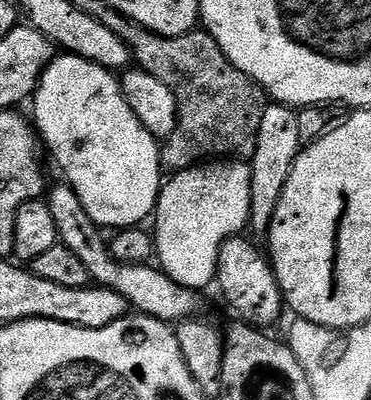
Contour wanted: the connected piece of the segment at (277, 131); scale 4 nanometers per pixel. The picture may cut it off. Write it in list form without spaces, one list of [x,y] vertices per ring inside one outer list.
[[[267,103],[264,118],[260,118],[260,138],[256,138],[256,154],[254,159],[249,161],[252,174],[252,210],[249,223],[251,229],[255,228],[262,234],[269,233],[276,206],[280,206],[280,194],[303,147],[297,111],[285,104]]]

